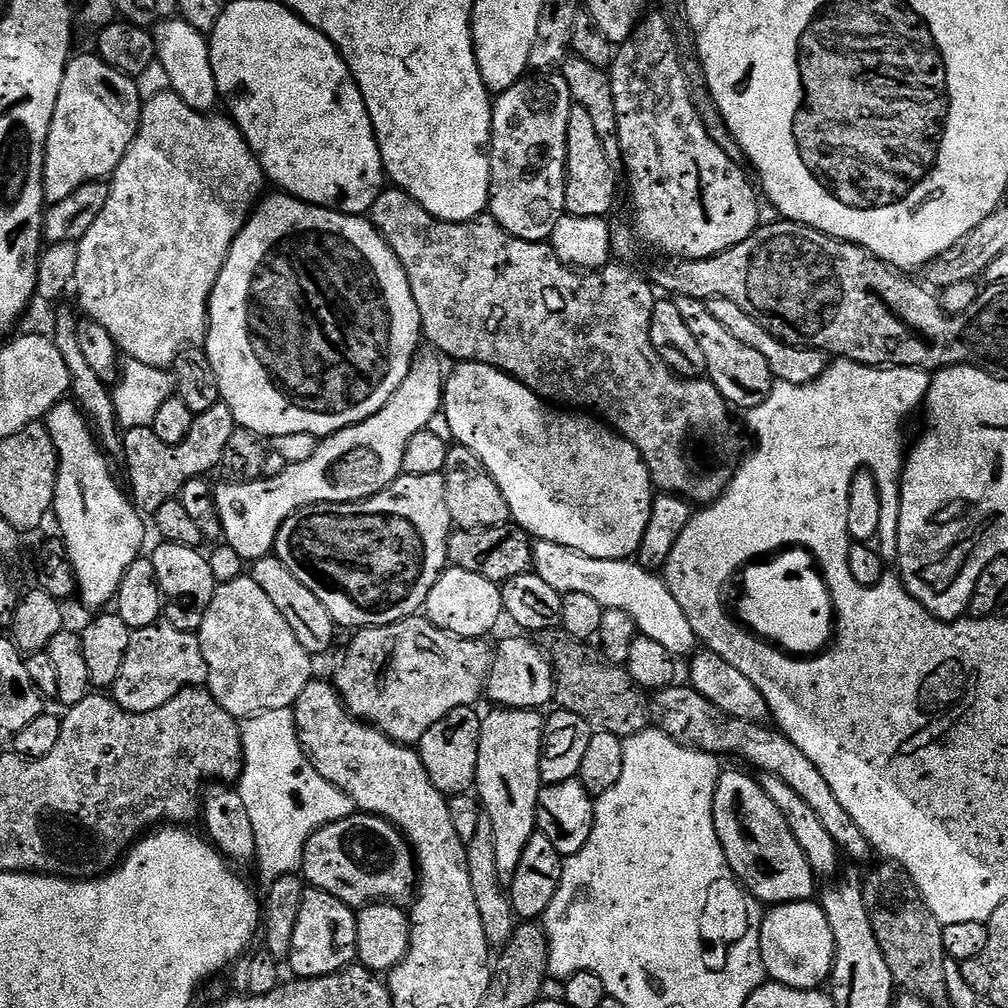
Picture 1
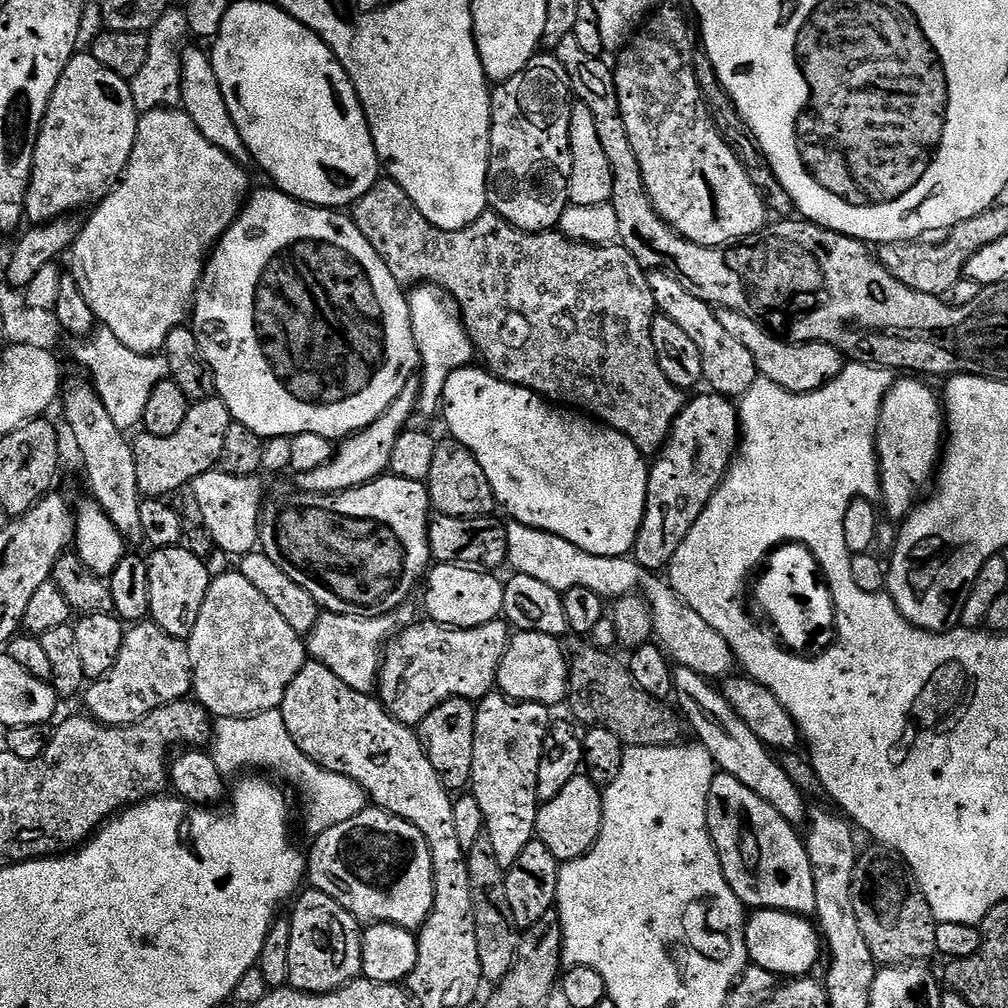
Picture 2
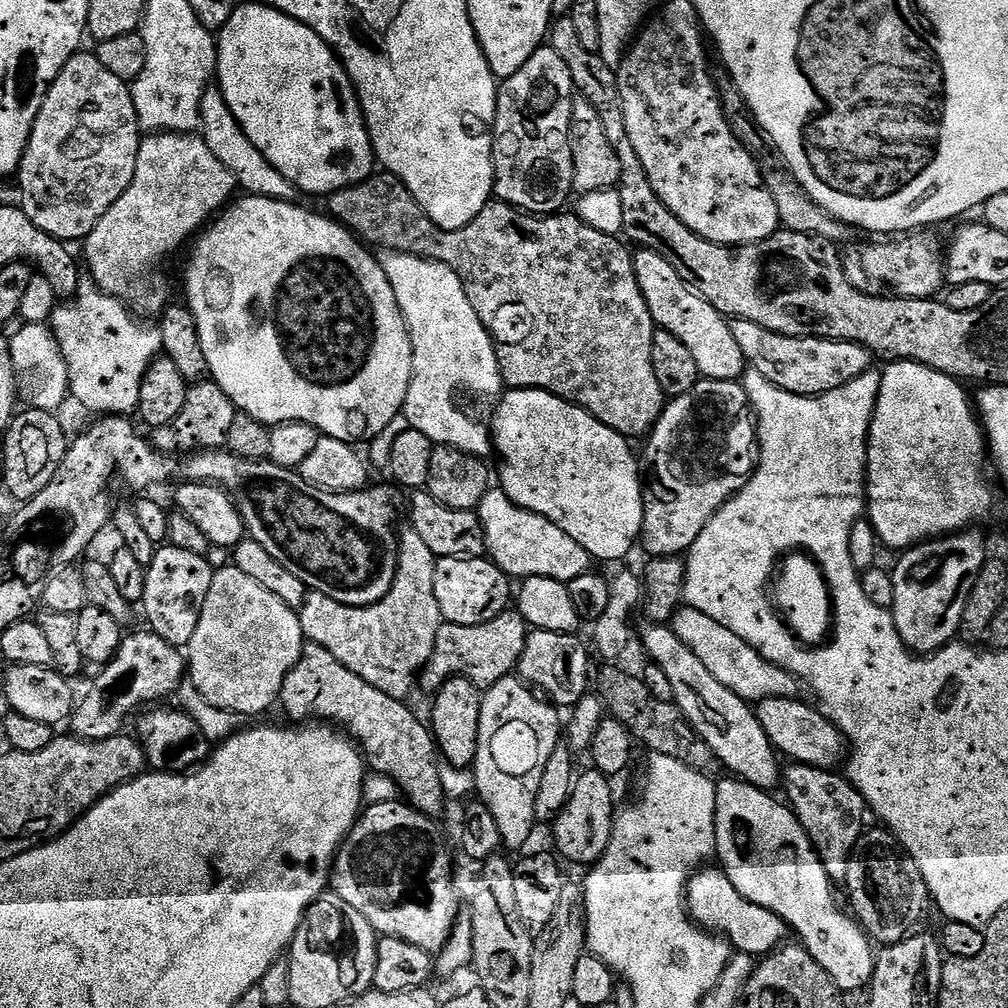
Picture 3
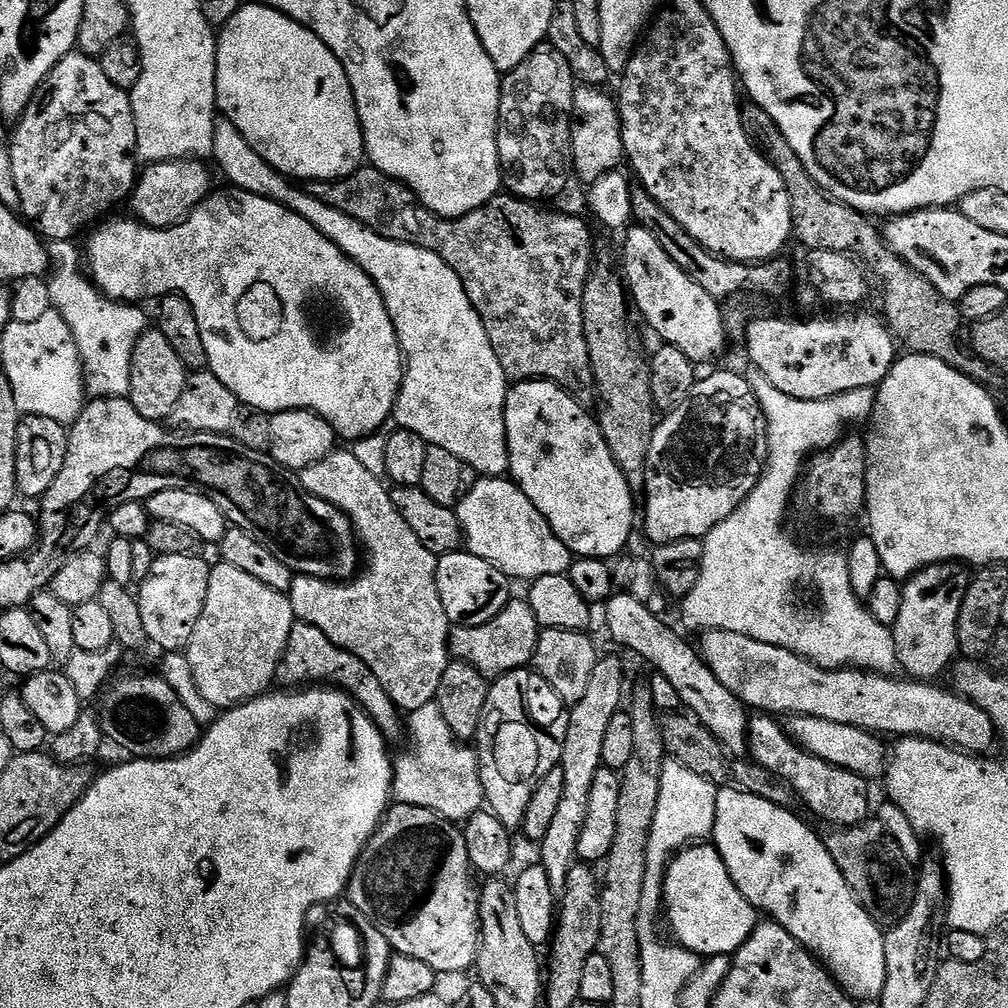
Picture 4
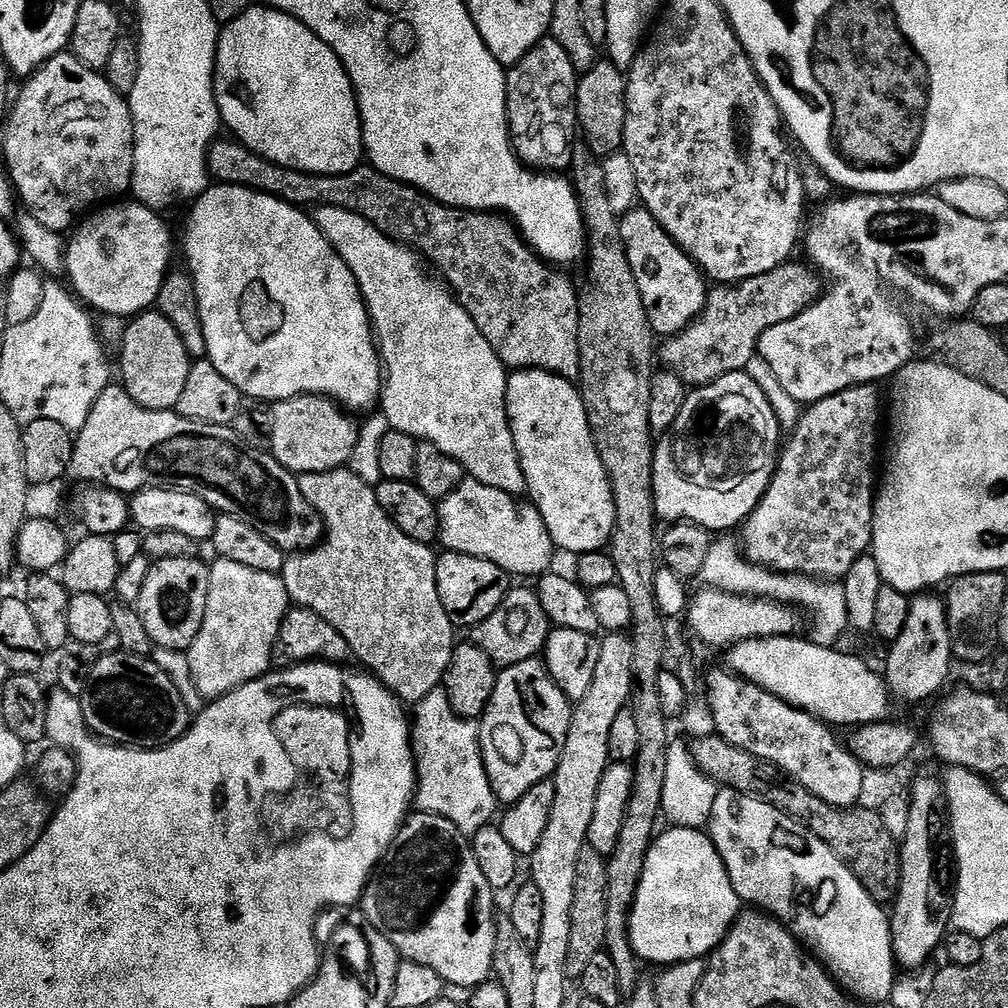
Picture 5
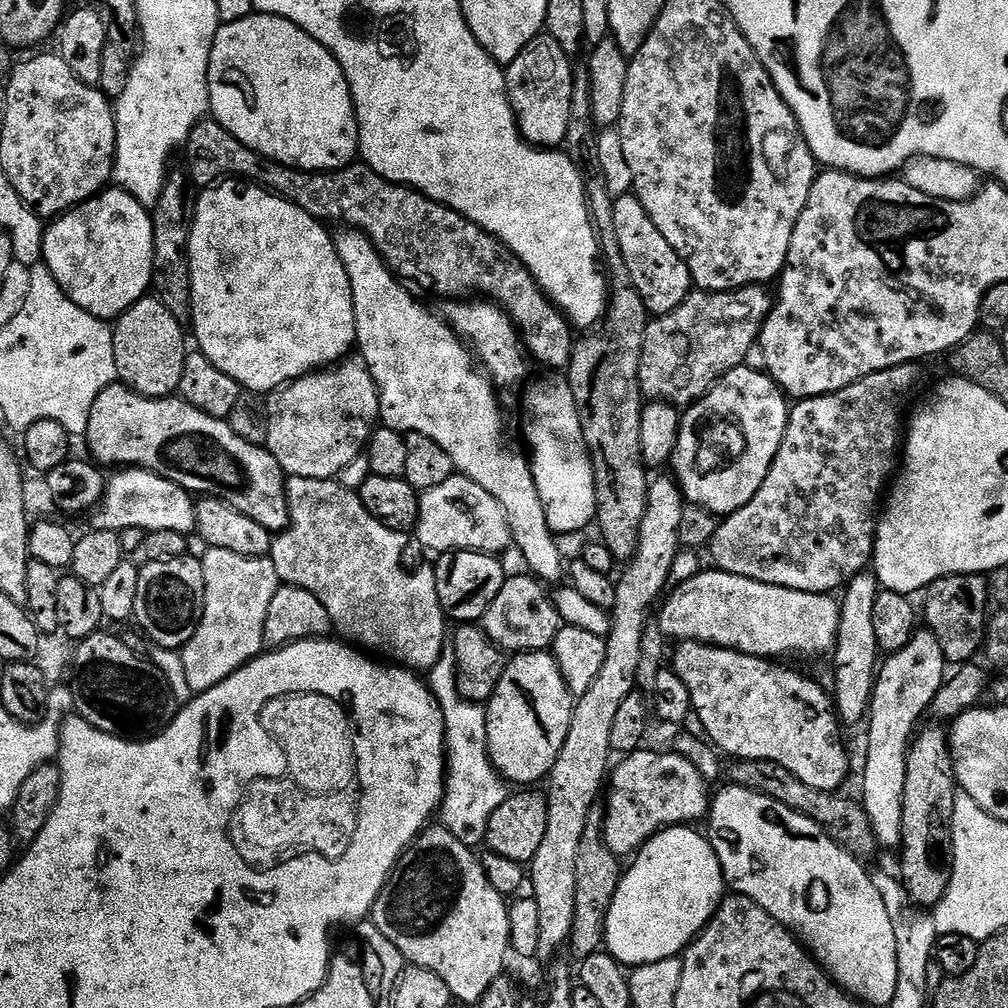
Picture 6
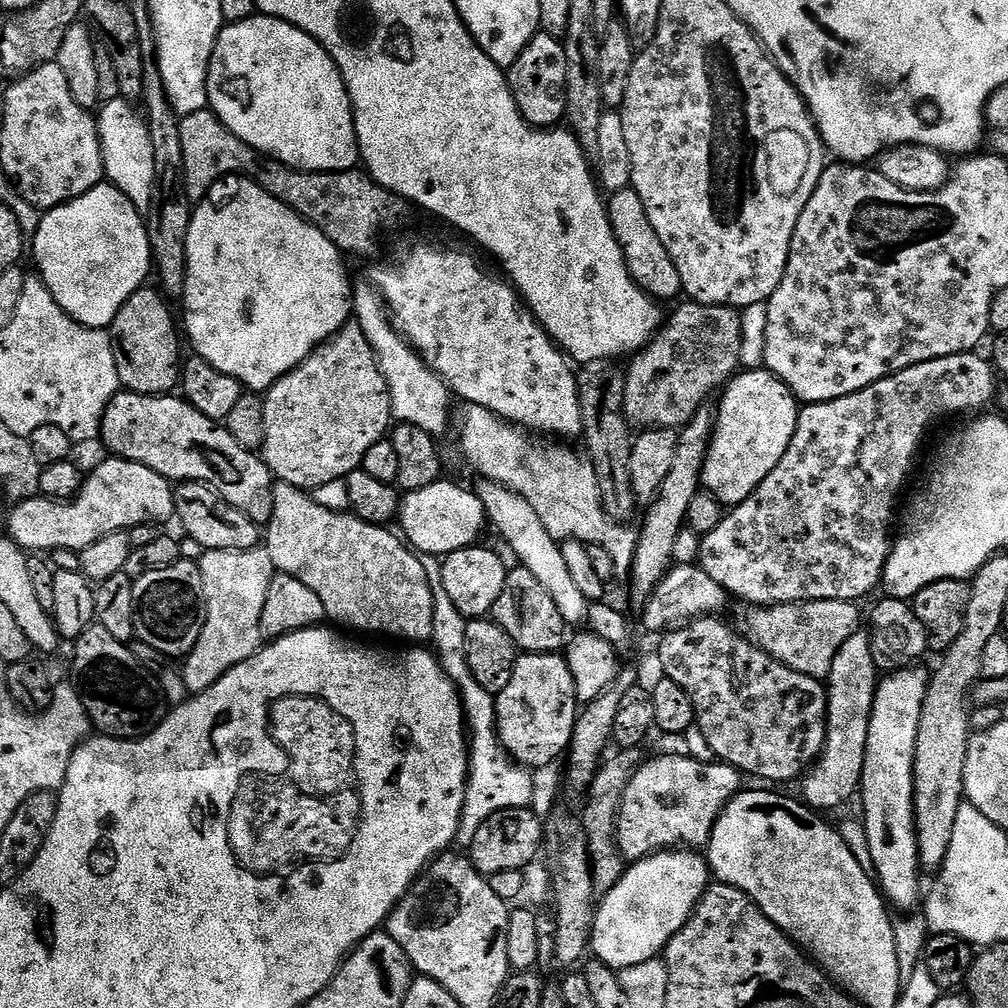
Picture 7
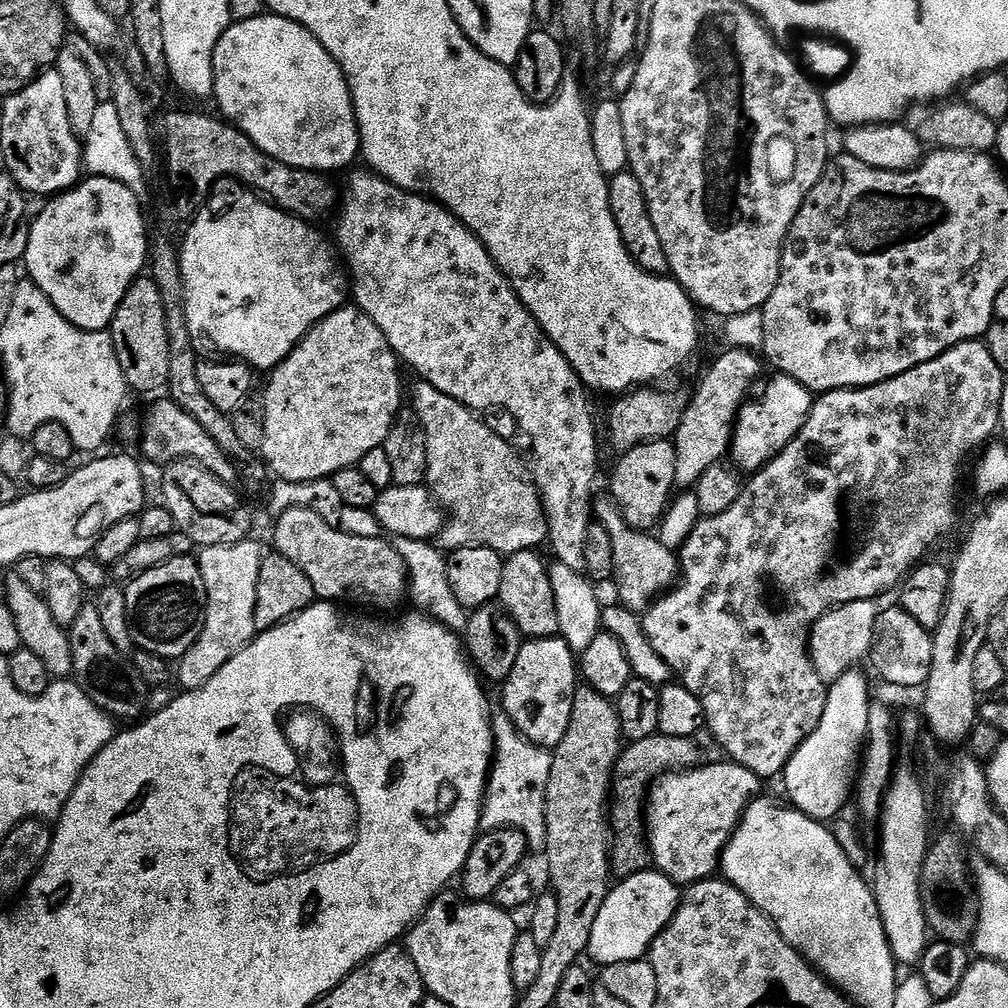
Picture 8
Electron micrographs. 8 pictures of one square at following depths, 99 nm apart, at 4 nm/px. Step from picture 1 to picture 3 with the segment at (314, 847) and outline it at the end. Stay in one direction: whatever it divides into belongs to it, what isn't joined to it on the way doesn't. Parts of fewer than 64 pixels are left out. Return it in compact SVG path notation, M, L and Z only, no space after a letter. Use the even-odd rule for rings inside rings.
M399 799L382 802L381 804L369 804L356 817L356 822L352 825L352 829L345 836L339 848L337 848L330 869L331 891L338 898L342 898L342 902L346 902L346 906L354 906L354 910L358 910L358 914L362 914L362 918L366 918L366 922L370 922L370 926L376 933L380 936L402 938L430 954L439 953L440 949L444 947L444 943L448 940L448 935L452 932L452 926L458 915L456 892L452 889L452 856L448 853L449 841L446 839L446 836L446 841L444 841L444 836L440 833L440 828L436 823L437 821L433 817L425 816L424 813L413 808L411 804L401 802Z

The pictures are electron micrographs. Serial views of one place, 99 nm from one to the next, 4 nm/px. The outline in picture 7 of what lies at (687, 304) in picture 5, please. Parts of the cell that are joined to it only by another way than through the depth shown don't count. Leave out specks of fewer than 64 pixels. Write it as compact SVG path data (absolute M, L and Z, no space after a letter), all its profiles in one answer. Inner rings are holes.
M631 186L611 193L607 197L606 207L608 221L614 230L617 242L624 255L624 261L628 267L628 273L636 281L642 291L648 293L653 300L665 302L675 301L681 295L680 279L678 278L678 266L674 266L674 258L670 258L666 246L662 246L658 234L654 234L654 226L650 226L650 218L646 218L646 206L642 206L642 198Z

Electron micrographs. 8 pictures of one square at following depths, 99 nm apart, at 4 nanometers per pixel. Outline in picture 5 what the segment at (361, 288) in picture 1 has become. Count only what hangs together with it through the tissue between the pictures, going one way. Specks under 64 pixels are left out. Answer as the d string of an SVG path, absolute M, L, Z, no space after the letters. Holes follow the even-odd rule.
M221 184L210 186L196 197L191 205L192 213L188 216L188 229L184 232L184 252L188 255L187 271L196 287L196 310L200 313L200 336L204 340L206 358L229 382L238 386L241 397L252 400L289 400L295 396L327 396L337 404L353 413L363 408L375 409L382 391L382 361L378 345L374 339L372 320L368 317L368 307L360 293L358 282L346 266L346 262L332 249L332 243L322 234L322 230L312 220L303 207L287 204L277 196L265 192L256 192L244 188L241 184ZM124 202L109 203L79 221L78 227L71 233L72 240L70 236L67 241L62 264L66 272L68 268L68 276L72 279L71 291L89 309L97 308L104 316L131 318L149 311L155 305L158 290L162 290L164 278L170 271L168 259L172 256L172 236L164 225L165 217L161 213L139 202L120 203Z

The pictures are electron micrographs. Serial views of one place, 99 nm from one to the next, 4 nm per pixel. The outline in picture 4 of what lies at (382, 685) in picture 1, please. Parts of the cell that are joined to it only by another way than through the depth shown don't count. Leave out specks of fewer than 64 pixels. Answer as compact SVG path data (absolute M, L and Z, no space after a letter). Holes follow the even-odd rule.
M513 598L494 619L482 626L453 627L450 632L450 652L463 663L473 664L485 678L499 678L515 668L533 663L541 631L527 599Z

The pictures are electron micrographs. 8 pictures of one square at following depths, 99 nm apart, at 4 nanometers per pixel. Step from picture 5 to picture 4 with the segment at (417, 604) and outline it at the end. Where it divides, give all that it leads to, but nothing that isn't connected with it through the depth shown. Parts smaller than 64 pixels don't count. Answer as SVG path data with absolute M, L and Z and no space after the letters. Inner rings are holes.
M333 450L326 458L299 469L298 483L310 495L334 505L348 517L355 531L356 528L360 531L368 547L368 573L353 584L296 574L286 595L299 623L318 626L318 630L322 630L330 642L347 652L353 652L378 679L378 684L396 708L409 714L435 701L438 686L450 663L450 625L446 610L442 610L442 598L438 598L436 585L438 557L426 550L418 534L406 526L406 520L398 514L392 502L391 491L387 487L384 489L385 481L366 470L352 450L340 451Z

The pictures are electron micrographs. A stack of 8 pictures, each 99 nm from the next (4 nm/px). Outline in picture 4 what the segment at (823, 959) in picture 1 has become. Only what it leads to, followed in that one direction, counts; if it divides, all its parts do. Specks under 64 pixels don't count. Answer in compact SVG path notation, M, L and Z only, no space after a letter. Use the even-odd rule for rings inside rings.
M712 842L697 843L673 856L664 874L662 912L668 915L671 939L701 958L731 957L758 923L758 909L740 893Z

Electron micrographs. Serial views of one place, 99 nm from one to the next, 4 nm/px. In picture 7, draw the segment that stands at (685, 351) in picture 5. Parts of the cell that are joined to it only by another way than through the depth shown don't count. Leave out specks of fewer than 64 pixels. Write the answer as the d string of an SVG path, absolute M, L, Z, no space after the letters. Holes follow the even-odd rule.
M695 302L677 303L672 313L667 313L666 319L661 323L660 329L656 335L631 357L628 372L626 368L626 375L624 376L624 417L628 420L629 425L635 426L640 430L647 430L650 428L675 428L679 429L685 424L689 424L694 418L694 414L698 409L705 405L708 394L712 391L715 393L717 389L728 383L733 376L736 375L738 369L741 367L739 351L742 348L742 320L741 313L735 308L728 307L727 304L697 304Z

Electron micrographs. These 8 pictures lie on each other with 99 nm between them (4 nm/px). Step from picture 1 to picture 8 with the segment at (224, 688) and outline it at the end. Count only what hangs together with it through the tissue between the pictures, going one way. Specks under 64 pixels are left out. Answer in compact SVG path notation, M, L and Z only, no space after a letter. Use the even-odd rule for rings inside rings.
M249 538L237 544L219 544L199 549L198 563L208 604L204 607L204 624L194 646L190 646L190 650L179 657L174 668L174 680L181 684L181 689L195 690L210 682L210 678L214 678L214 674L218 674L218 670L222 670L222 666L226 666L226 662L230 662L230 658L234 658L234 654L241 652L257 635L254 602L262 551L254 540Z

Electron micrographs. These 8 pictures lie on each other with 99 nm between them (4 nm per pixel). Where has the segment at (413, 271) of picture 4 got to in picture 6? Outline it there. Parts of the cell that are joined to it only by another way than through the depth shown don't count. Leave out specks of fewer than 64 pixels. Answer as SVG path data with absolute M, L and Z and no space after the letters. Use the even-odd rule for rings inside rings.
M344 228L334 236L336 249L346 266L350 278L350 290L354 298L354 318L356 319L356 342L359 359L366 362L371 370L376 388L380 392L380 420L383 427L392 428L405 434L426 434L433 442L438 442L454 462L459 475L470 478L482 486L506 510L508 525L512 531L512 543L524 555L528 563L527 571L541 581L565 579L566 560L560 557L557 537L546 522L546 510L542 498L538 498L538 486L534 486L532 466L527 459L507 452L500 445L500 404L496 401L497 389L491 379L482 374L474 359L474 353L460 335L448 325L447 320L436 316L428 308L423 308L406 289L395 272L380 256L380 251L370 242L370 238L354 228Z

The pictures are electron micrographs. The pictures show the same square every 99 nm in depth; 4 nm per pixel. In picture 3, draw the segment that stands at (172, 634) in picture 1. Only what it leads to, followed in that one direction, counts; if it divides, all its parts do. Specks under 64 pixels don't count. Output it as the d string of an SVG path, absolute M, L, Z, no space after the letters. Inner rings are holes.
M143 630L144 632L129 631L121 639L118 650L109 664L103 665L96 676L96 681L88 688L84 697L75 701L70 717L71 735L82 740L105 740L117 735L124 724L124 719L133 712L139 713L145 706L155 705L157 702L164 702L168 695L170 697L186 680L186 656L177 645L166 642L157 632Z

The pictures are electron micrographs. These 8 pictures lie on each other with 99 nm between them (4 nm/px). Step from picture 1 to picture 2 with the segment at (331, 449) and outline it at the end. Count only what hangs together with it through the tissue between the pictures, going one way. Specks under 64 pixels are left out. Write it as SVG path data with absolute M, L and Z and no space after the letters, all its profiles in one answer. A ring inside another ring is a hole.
M410 382L398 394L398 398L392 405L381 414L368 428L363 428L360 432L354 432L347 437L333 451L332 458L322 467L313 472L302 472L295 477L295 487L302 492L345 492L351 488L357 488L363 484L377 480L379 476L385 475L392 467L392 455L394 454L394 444L401 432L405 431L408 419L412 416L412 411L417 411L420 402L420 384ZM223 470L202 474L190 485L191 499L198 506L204 528L212 536L212 543L229 558L247 556L260 544L262 509L266 503L264 488L256 476L235 476Z

